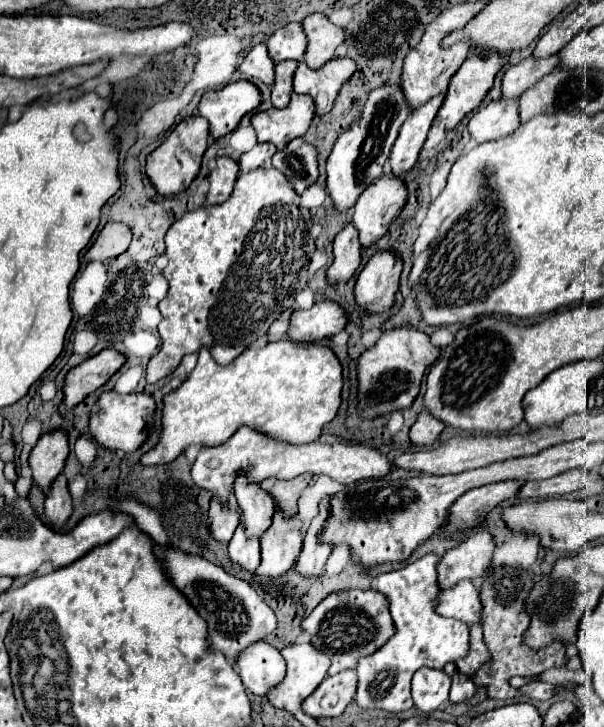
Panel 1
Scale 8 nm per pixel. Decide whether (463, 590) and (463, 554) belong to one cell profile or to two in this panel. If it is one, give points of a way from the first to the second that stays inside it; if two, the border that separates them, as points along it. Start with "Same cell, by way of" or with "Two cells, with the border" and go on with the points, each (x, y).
Two cells, with the border (440, 587), (444, 589), (452, 588), (453, 586), (455, 586), (455, 584), (457, 584), (457, 582), (459, 582), (459, 580), (464, 579), (473, 581)

